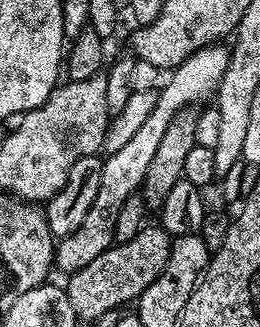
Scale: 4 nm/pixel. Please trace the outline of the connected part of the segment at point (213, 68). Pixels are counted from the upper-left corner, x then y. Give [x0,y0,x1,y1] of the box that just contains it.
[55,44,231,276]

